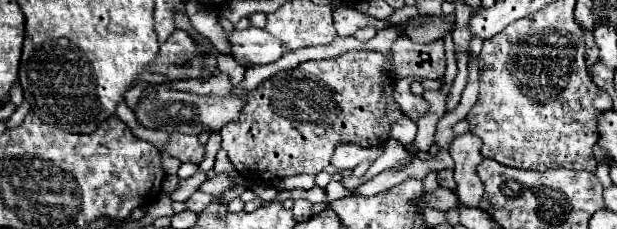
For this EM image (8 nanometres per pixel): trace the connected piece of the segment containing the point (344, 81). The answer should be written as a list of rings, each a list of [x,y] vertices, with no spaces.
[[[398,36],[388,56],[372,50],[352,50],[330,60],[302,62],[292,70],[278,72],[272,78],[264,80],[254,90],[254,94],[250,94],[250,102],[246,110],[242,110],[242,118],[238,118],[238,122],[228,122],[220,130],[222,148],[228,152],[228,158],[238,174],[246,180],[278,180],[296,174],[316,176],[330,164],[336,146],[352,142],[362,148],[372,148],[390,138],[392,124],[406,118],[394,100],[394,86],[398,80],[438,80],[444,76],[444,72],[446,56],[442,38],[420,44],[408,36]]]

